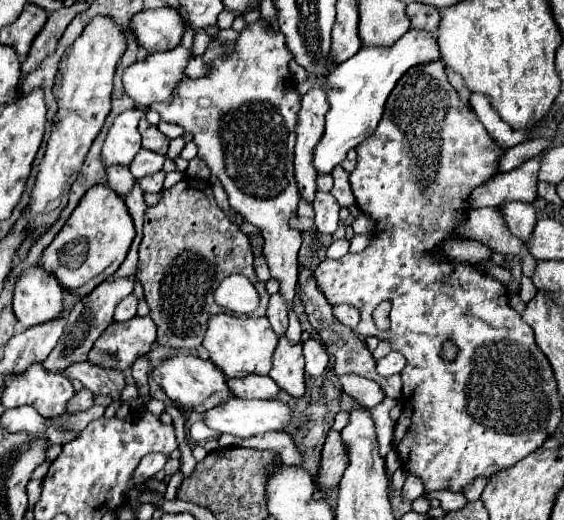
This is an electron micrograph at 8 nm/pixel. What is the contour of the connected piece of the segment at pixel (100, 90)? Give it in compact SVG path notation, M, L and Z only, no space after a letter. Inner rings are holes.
M96 16L82 36L66 50L60 62L60 76L58 84L54 86L54 96L58 100L58 112L52 124L50 138L46 142L44 158L38 164L38 176L36 184L30 196L30 202L26 206L28 212L28 224L26 234L32 238L32 244L48 232L48 228L58 220L62 208L68 204L68 192L74 180L80 174L80 168L84 164L84 158L94 142L94 138L100 134L104 120L110 112L110 94L112 94L112 78L118 60L122 58L126 50L126 38L122 30L114 24L112 18Z

